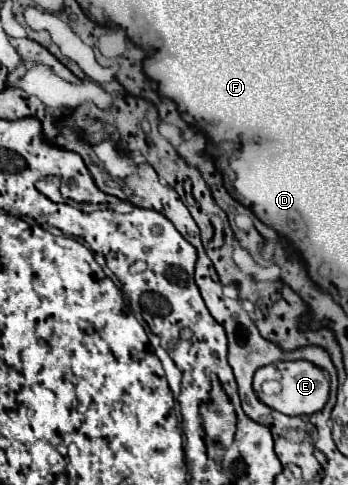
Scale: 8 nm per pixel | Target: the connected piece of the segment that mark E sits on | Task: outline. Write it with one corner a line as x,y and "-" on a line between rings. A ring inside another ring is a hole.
306,359
276,361
276,363
270,363
262,369
258,369
254,375
254,391
260,397
260,401
284,415
314,415
314,413
322,411
324,405
328,403
328,389
330,389
330,381
326,379
326,373
318,365
314,365
-
266,381
278,381
282,385
282,391
278,395
262,393
262,383
266,383

